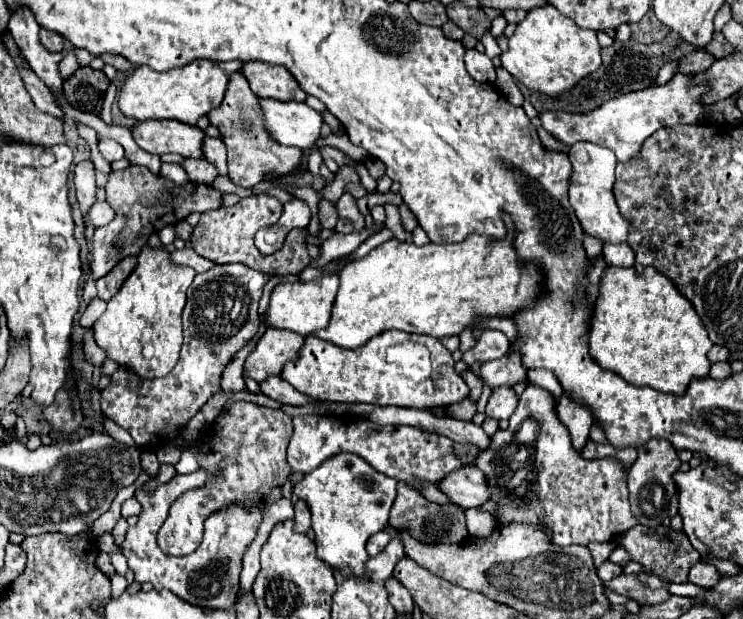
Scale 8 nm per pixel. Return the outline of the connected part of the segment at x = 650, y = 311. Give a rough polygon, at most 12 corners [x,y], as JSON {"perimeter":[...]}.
{"perimeter":[[606,267],[590,355],[632,385],[684,393],[710,371],[676,283]]}

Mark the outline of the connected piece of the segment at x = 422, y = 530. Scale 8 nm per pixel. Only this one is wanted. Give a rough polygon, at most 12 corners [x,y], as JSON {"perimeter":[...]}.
{"perimeter":[[398,483],[390,525],[424,545],[470,537],[466,509]]}

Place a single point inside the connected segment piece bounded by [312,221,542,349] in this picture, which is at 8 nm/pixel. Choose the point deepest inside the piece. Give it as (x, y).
(437, 289)

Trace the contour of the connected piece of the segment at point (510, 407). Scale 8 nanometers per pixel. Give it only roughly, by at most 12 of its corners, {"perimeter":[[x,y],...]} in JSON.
{"perimeter":[[500,387],[486,405],[492,419],[510,419],[518,407],[514,389]]}

